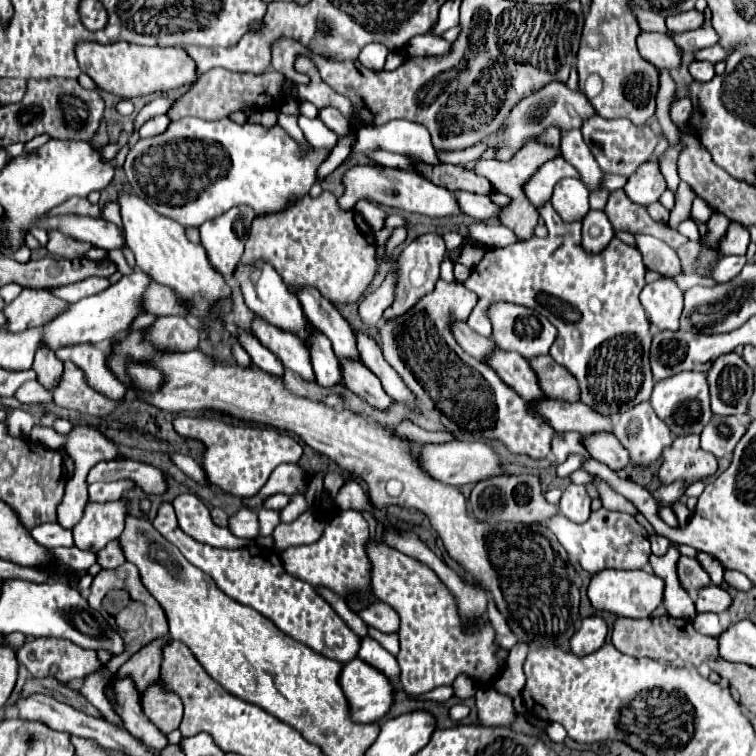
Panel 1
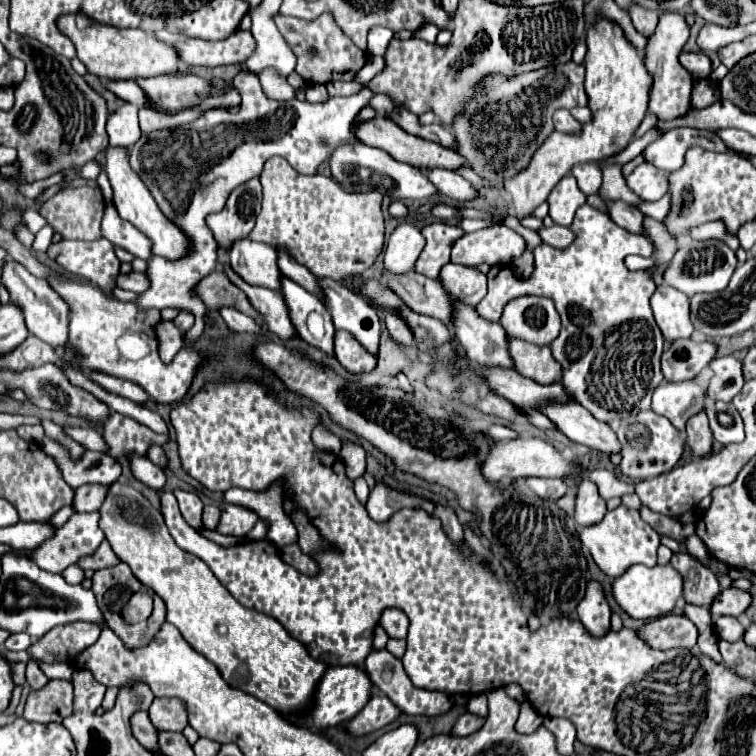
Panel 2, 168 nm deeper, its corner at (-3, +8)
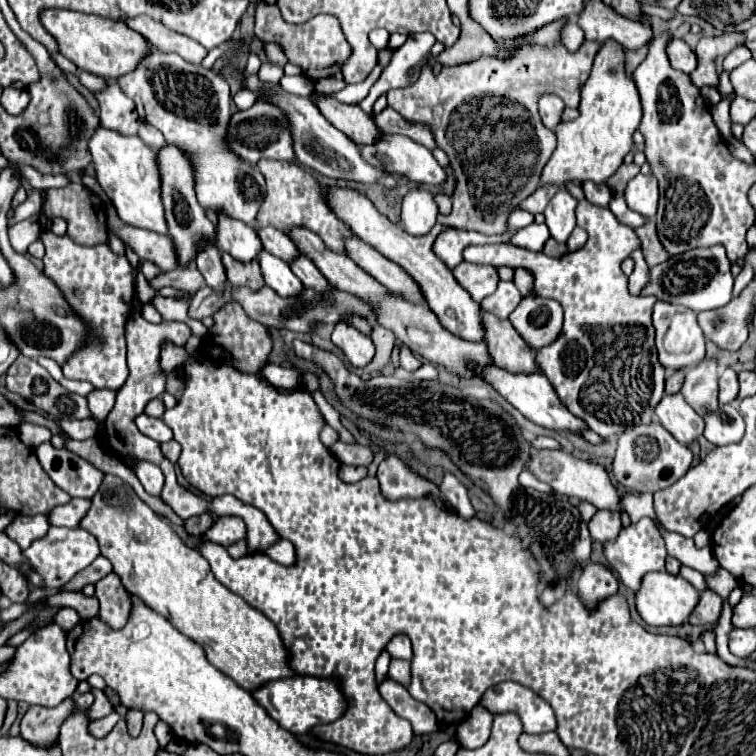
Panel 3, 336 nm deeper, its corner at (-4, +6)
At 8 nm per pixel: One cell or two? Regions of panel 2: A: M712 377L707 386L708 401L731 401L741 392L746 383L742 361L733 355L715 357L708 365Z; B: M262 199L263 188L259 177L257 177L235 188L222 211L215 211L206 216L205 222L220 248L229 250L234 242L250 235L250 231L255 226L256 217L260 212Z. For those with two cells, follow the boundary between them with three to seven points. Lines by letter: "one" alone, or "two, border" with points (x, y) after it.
A: one
B: one

